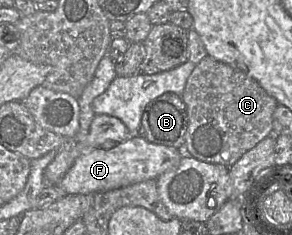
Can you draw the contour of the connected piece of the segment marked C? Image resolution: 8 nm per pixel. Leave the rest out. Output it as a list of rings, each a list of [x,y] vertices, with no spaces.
[[[208,55],[195,65],[181,97],[188,114],[183,152],[198,160],[229,168],[273,130],[276,99],[245,72]]]

